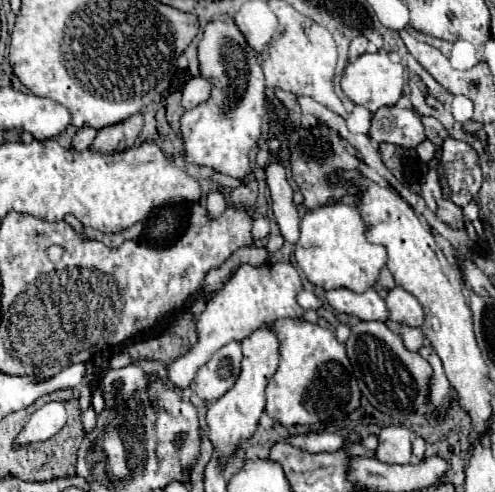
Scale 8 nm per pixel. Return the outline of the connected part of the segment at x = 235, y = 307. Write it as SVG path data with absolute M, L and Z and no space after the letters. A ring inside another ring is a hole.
M289 262L277 264L241 264L227 284L213 292L207 300L207 308L197 320L197 336L199 342L185 354L175 360L167 370L167 380L179 388L187 388L189 382L195 378L195 372L201 364L205 364L219 348L229 342L241 342L251 332L265 328L269 322L279 318L301 318L303 308L297 304L297 294L303 290L301 276L297 268Z

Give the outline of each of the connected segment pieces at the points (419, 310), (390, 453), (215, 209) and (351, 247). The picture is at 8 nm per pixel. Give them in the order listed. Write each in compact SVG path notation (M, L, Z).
M393 288L385 300L387 304L387 312L389 312L389 320L399 322L403 326L421 326L423 324L423 306L419 304L419 300L409 294L403 288Z
M385 426L379 432L377 460L387 464L407 464L413 460L411 454L413 432L405 426Z
M215 190L207 196L207 210L209 210L209 216L217 218L223 214L223 210L227 208L227 196L223 194L223 190Z
M337 202L305 212L301 236L295 244L295 260L307 280L323 290L349 288L353 292L365 292L377 282L379 270L387 260L387 250L367 240L367 224L355 206Z

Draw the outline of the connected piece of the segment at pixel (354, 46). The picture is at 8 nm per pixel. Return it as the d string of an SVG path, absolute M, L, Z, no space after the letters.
M365 36L353 38L353 42L349 46L349 60L357 60L359 56L363 56L367 52L367 44L369 44L369 40Z

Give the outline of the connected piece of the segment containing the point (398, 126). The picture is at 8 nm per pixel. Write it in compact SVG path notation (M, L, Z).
M399 106L379 108L373 114L369 136L375 142L391 142L405 148L417 148L423 140L427 140L419 114L413 110L403 110Z

